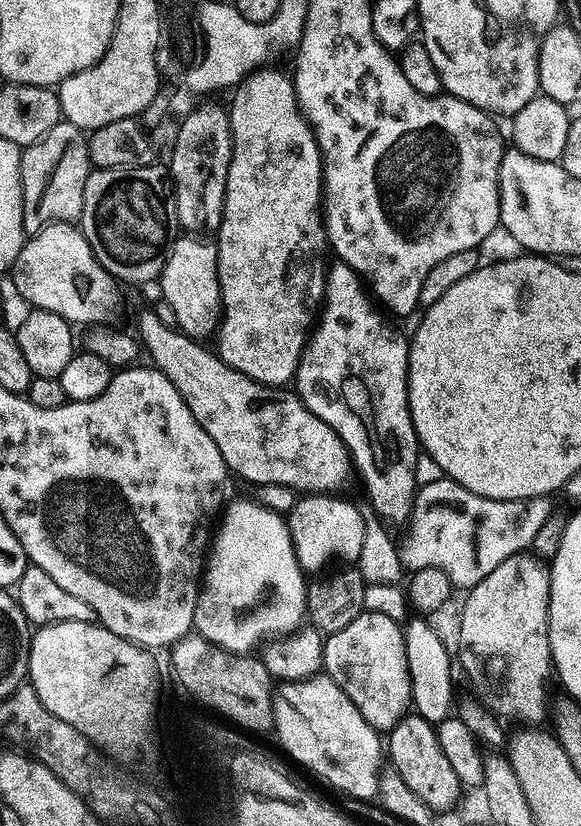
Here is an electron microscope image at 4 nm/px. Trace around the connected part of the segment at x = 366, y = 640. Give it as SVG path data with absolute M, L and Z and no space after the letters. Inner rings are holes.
M365 610L349 625L342 626L337 632L327 633L324 641L323 671L340 685L344 693L358 706L362 715L380 730L391 730L395 727L405 713L404 706L409 705L412 699L412 683L406 662L403 627L377 610Z

